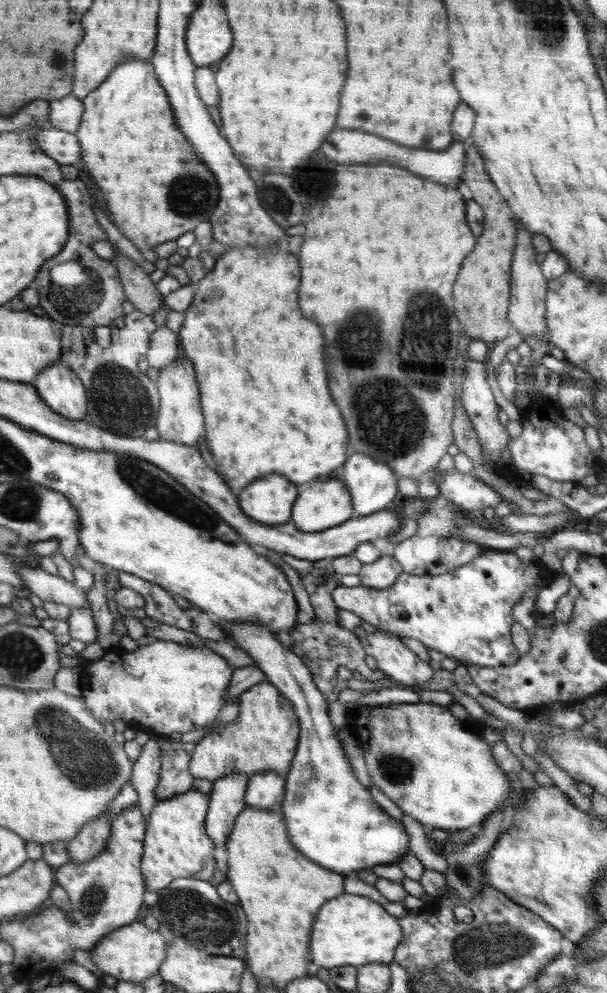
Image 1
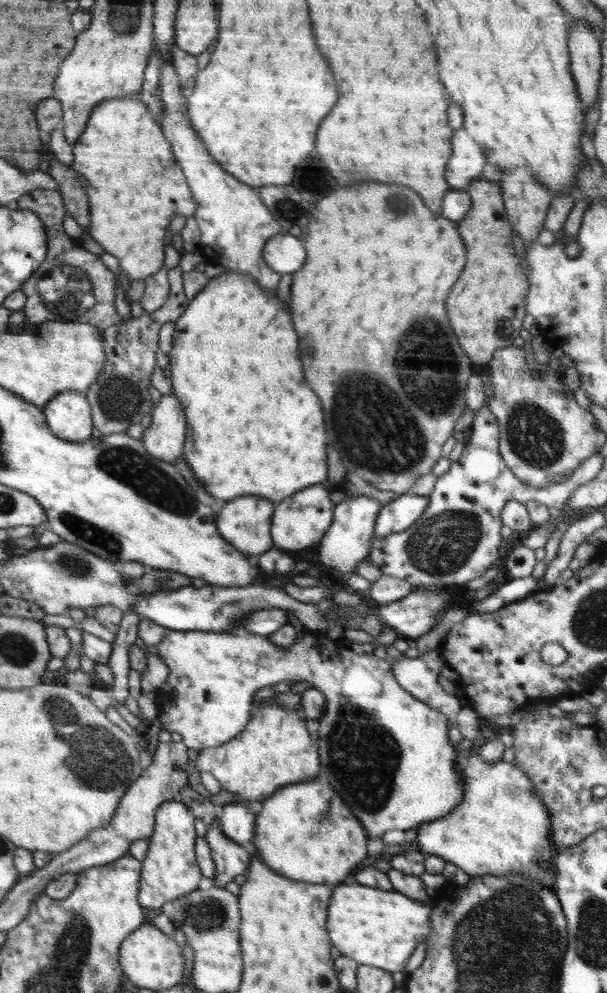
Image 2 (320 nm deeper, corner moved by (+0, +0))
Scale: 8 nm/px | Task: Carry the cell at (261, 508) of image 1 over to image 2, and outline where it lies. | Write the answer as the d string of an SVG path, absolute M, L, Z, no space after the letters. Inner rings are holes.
M242 496L236 500L224 502L224 506L218 510L218 520L216 520L218 534L234 548L254 559L254 556L259 556L273 547L271 521L275 506L272 501L258 496Z

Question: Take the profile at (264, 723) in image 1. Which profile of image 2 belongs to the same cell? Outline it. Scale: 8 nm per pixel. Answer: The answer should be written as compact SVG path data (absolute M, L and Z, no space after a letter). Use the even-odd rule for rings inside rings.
M254 698L250 721L246 724L245 729L238 736L220 746L201 750L197 757L193 774L189 776L188 785L195 791L198 791L198 794L208 798L212 804L215 804L217 807L223 807L233 802L262 801L288 784L308 782L313 778L317 778L320 768L319 752L316 745L312 742L310 732L306 729L306 720L300 719L296 712L288 713L284 711L278 707L278 703L279 701L275 699ZM202 772L212 774L220 782L222 790L219 793L212 794L202 785L199 775Z

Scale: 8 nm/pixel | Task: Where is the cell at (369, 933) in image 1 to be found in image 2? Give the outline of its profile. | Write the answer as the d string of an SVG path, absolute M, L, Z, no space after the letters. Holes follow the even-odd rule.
M342 884L334 890L328 908L327 932L332 946L359 965L374 966L389 973L401 972L414 949L430 935L432 909L431 899L423 903L396 890L388 892L361 884Z

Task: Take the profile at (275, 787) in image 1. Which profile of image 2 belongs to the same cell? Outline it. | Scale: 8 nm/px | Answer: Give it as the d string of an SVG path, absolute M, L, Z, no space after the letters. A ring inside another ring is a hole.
M262 801L233 802L223 806L219 825L226 838L240 845L249 845L255 834L255 820Z

